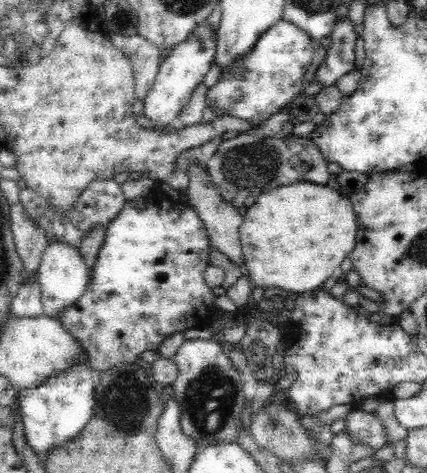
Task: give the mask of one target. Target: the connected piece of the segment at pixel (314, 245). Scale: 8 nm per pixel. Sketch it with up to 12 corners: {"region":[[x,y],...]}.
{"region":[[282,186],[240,226],[260,288],[322,288],[354,252],[350,198]]}

